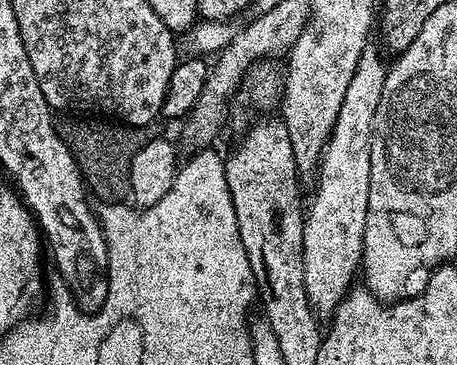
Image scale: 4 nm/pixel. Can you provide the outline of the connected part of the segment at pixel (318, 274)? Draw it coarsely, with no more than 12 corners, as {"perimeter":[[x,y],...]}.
{"perimeter":[[364,50],[303,217],[305,294],[330,318],[363,263],[388,65]]}

